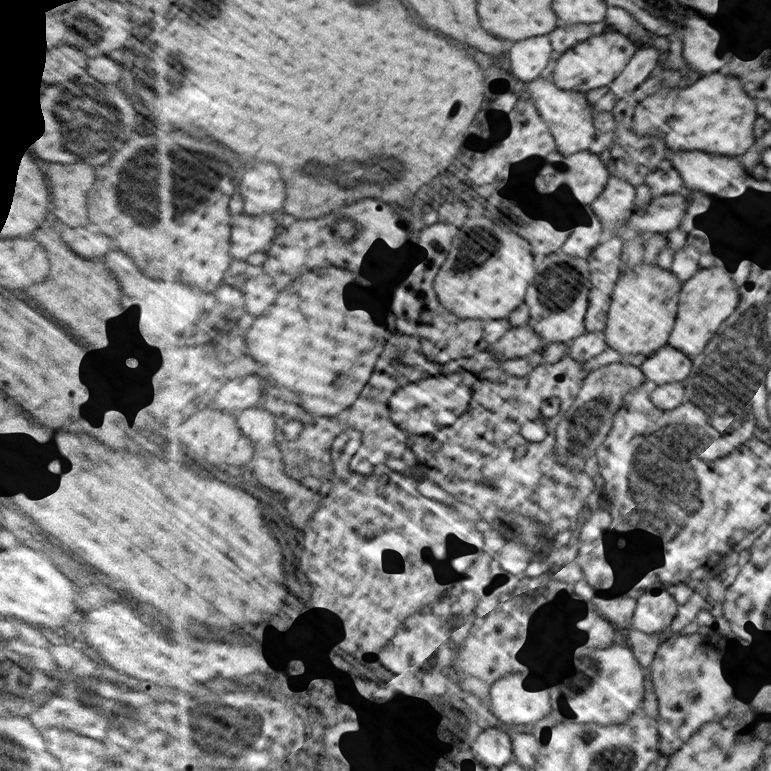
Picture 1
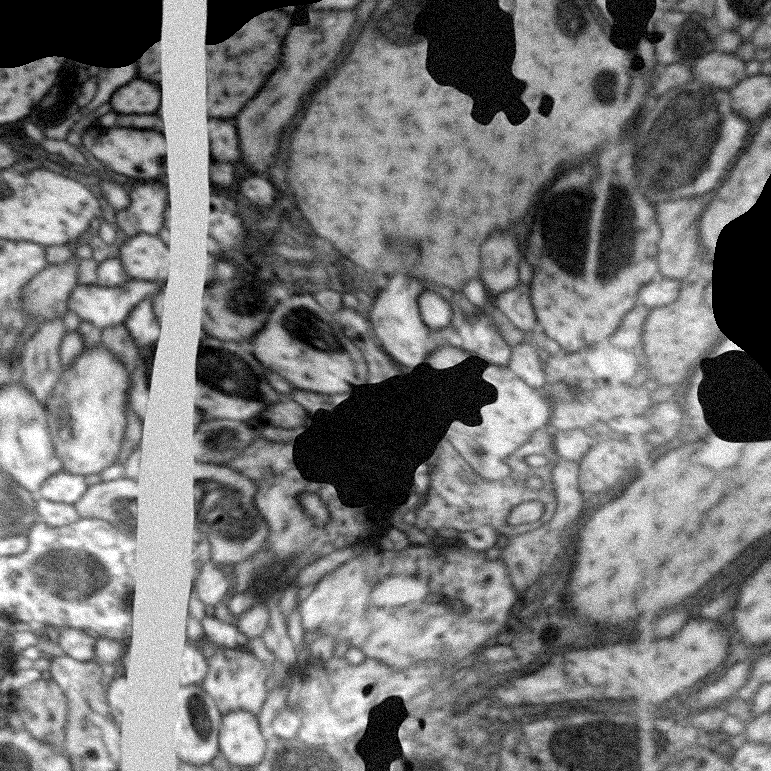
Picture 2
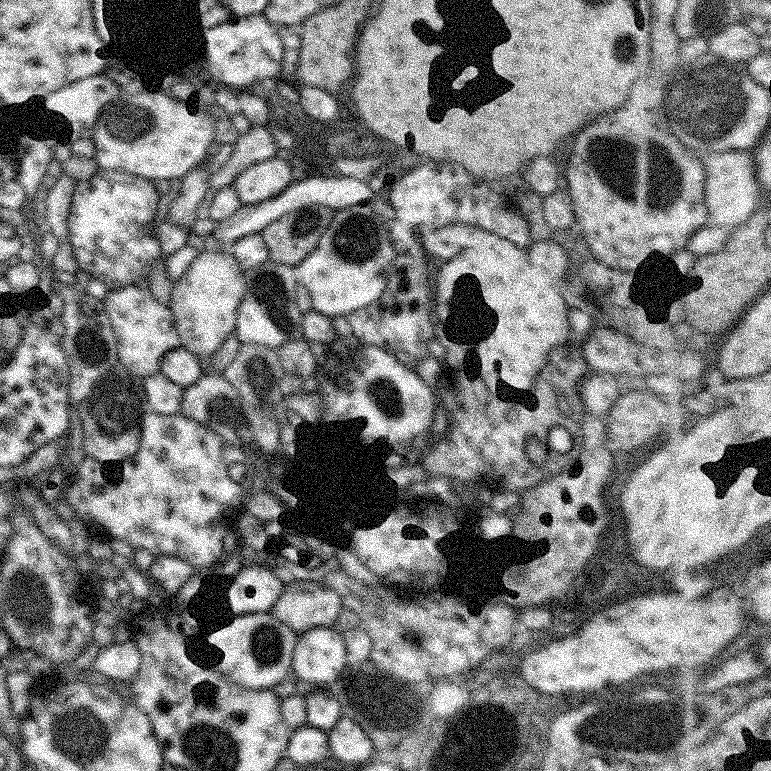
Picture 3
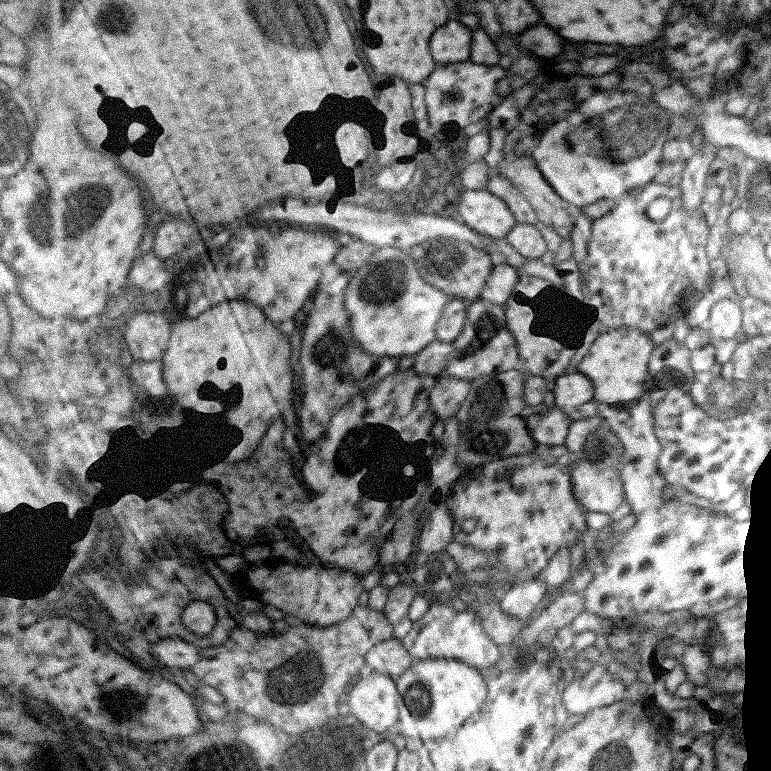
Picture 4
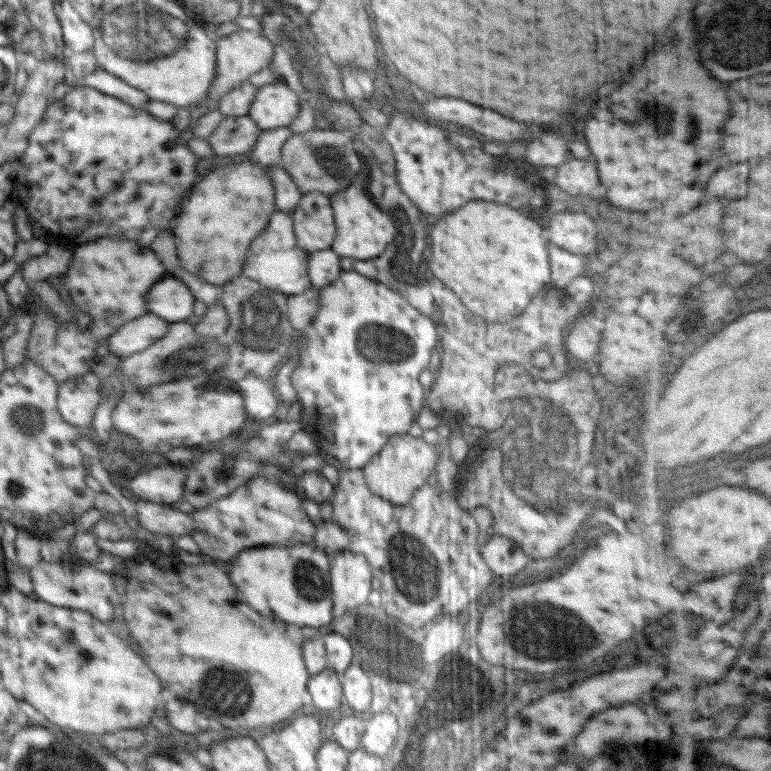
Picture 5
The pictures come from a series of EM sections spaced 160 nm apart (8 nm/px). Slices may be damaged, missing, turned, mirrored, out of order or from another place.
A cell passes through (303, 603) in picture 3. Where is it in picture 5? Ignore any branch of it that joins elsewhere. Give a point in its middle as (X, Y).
(330, 536)

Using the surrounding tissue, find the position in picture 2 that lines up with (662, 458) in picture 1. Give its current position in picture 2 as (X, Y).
(80, 562)

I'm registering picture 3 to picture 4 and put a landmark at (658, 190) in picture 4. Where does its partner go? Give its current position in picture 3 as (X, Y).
(94, 167)

